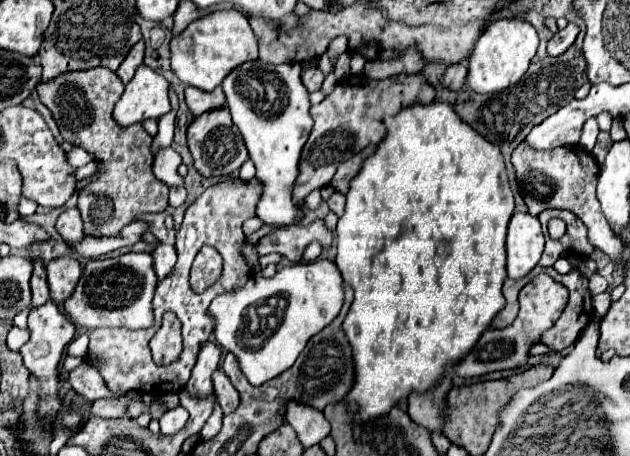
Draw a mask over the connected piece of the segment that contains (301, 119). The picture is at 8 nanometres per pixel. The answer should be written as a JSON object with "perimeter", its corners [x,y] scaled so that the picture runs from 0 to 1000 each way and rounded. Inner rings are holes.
{"perimeter":[[[414,132],[386,136],[354,175],[354,202],[379,281],[395,344],[406,368],[408,393],[417,399],[417,430],[408,447],[408,474],[421,491],[465,491],[481,474],[478,452],[462,443],[462,408],[471,390],[471,355],[481,316],[490,303],[497,263],[490,254],[490,202],[478,180],[478,145],[462,140],[421,140]],[[437,246],[437,250],[427,250]]]}

